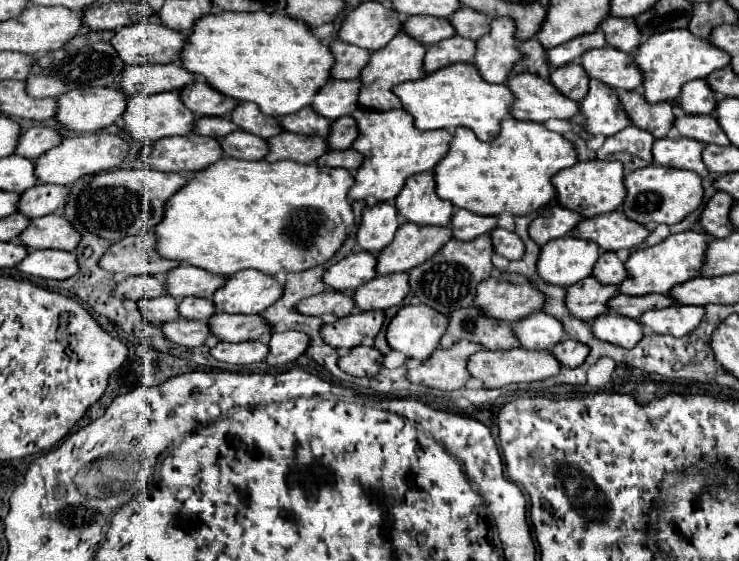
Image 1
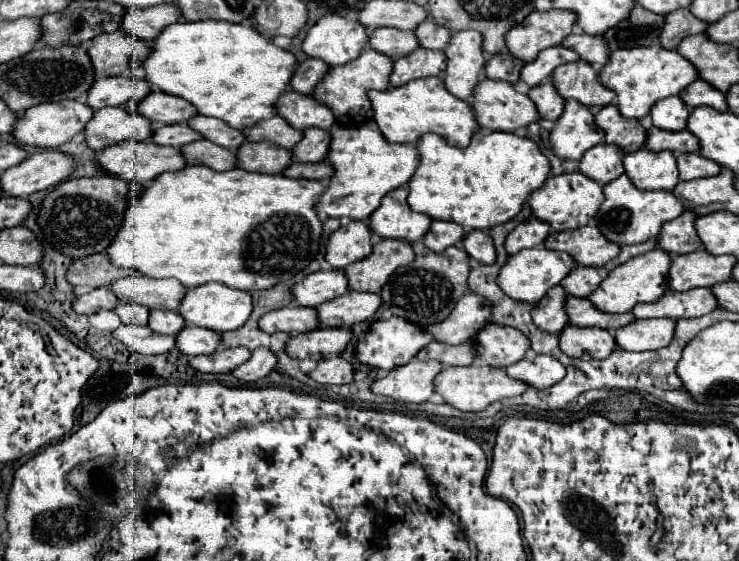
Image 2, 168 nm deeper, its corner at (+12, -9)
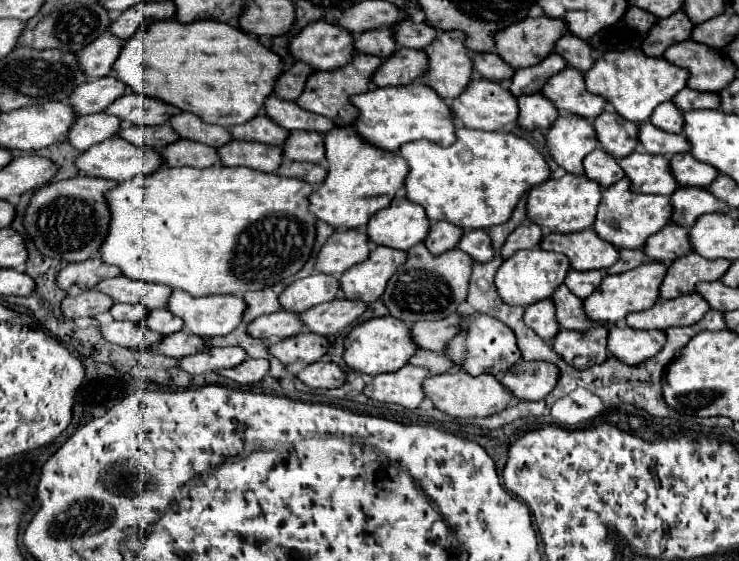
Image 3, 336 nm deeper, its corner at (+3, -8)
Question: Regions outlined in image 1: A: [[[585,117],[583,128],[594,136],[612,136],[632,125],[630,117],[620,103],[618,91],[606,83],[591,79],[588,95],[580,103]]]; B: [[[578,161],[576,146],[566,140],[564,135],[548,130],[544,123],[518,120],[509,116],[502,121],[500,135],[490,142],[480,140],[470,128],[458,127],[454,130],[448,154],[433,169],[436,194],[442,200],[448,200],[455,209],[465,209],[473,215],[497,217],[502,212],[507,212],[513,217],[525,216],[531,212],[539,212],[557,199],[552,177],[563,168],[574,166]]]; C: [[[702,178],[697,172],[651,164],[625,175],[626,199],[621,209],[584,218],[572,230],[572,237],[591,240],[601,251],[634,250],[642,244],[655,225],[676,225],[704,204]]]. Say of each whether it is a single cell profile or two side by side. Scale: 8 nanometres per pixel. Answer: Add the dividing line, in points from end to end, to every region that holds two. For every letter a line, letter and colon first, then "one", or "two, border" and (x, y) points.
A: one
B: one
C: two, border (620, 210), (629, 219), (634, 219), (650, 228)

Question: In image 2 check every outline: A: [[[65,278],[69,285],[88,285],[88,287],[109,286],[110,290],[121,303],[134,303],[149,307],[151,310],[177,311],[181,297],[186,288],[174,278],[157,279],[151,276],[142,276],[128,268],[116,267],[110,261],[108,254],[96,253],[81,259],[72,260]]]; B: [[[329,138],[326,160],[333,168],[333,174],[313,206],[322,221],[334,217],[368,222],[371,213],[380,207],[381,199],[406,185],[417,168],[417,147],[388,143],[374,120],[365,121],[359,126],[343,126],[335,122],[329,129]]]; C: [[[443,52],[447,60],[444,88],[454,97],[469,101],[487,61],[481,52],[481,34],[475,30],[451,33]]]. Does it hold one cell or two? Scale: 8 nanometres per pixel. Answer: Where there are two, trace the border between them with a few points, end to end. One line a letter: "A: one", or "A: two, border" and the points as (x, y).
A: two, border (136, 274), (116, 278), (109, 286)
B: one
C: one

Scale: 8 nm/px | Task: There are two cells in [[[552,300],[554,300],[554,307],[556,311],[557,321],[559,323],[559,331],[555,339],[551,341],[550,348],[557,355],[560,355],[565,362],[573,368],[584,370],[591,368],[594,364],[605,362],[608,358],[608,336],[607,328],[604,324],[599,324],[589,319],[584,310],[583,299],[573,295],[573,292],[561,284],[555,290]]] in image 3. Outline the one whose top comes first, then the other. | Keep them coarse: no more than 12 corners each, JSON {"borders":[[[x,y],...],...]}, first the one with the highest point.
{"borders":[[[565,284],[555,290],[560,329],[586,332],[598,326],[586,316],[583,299]],[[604,324],[559,329],[550,348],[584,370],[608,358]]]}

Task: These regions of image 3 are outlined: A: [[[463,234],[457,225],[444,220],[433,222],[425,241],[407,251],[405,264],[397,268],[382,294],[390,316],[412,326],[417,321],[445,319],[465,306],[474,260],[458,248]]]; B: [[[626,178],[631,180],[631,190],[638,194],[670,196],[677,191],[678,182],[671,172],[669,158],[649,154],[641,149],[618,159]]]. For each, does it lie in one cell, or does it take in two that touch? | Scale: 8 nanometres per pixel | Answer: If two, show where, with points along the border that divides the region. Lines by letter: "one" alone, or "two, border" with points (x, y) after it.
A: two, border (424, 242), (424, 245), (434, 255), (455, 246), (457, 247)
B: one

